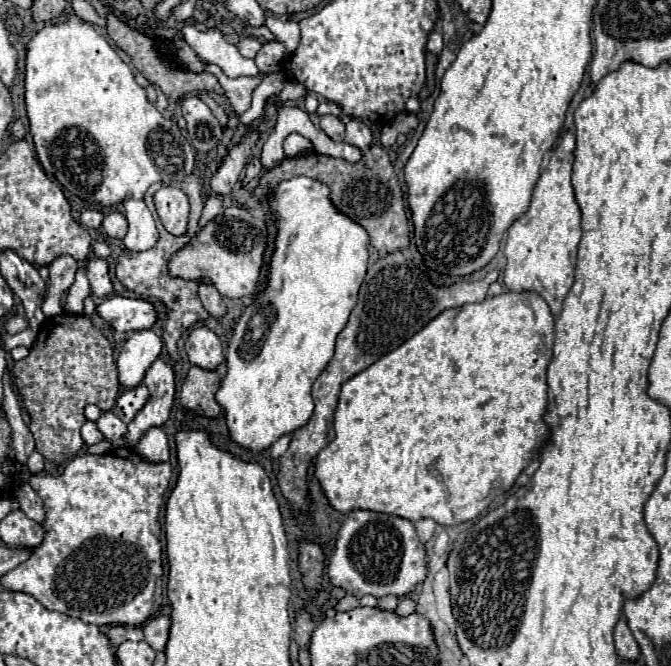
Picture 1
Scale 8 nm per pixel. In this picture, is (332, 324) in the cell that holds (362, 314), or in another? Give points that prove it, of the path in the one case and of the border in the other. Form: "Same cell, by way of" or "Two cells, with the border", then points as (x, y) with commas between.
Two cells, with the border (314, 402), (312, 397), (313, 384), (334, 356), (337, 336), (347, 325), (349, 316), (356, 306), (361, 284), (367, 275), (368, 265), (372, 260)

